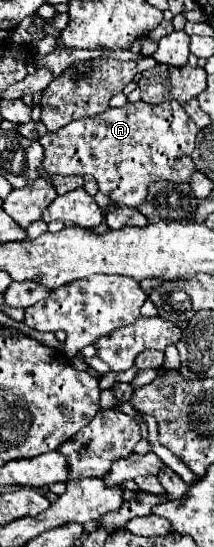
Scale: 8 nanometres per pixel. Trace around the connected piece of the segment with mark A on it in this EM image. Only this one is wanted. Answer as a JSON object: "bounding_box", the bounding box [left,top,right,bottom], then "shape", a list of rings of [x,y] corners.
{"bounding_box":[40,101,196,207],"shape":[[[136,101],[100,115],[74,119],[64,129],[40,137],[40,145],[44,147],[42,169],[50,175],[88,173],[98,181],[98,189],[114,203],[138,207],[146,203],[150,183],[190,183],[196,171],[190,159],[196,133],[196,123],[178,101],[164,101],[160,105]]]}

